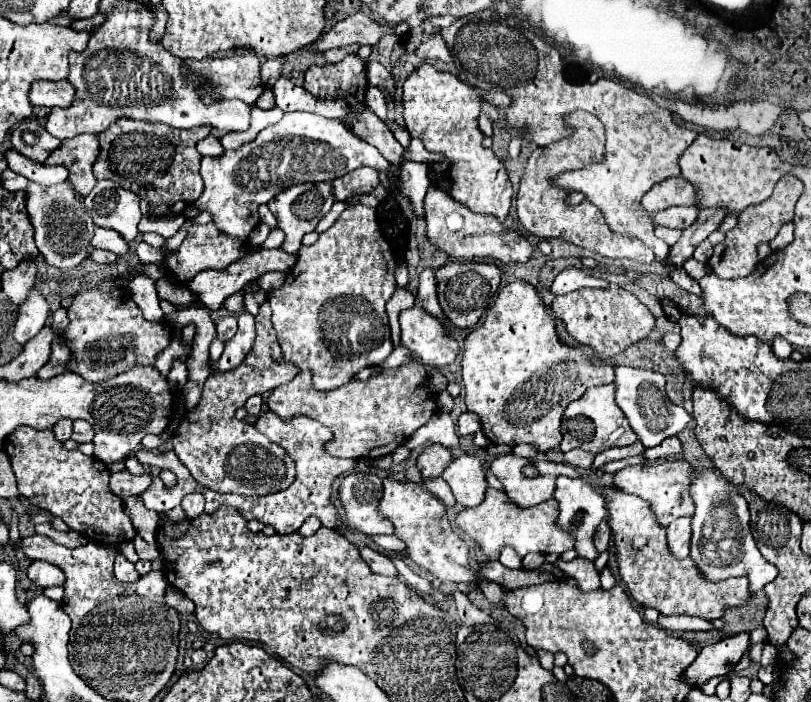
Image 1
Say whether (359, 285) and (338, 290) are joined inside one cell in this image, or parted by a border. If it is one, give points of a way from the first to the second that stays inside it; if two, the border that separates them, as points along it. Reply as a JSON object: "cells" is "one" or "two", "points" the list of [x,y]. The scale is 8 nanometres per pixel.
{"cells":"one","points":[[349,280]]}

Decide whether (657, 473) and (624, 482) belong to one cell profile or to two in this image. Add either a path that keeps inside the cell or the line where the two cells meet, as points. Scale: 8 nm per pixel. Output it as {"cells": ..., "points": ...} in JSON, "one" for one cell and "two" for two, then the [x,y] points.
{"cells":"one","points":[[640,488]]}

